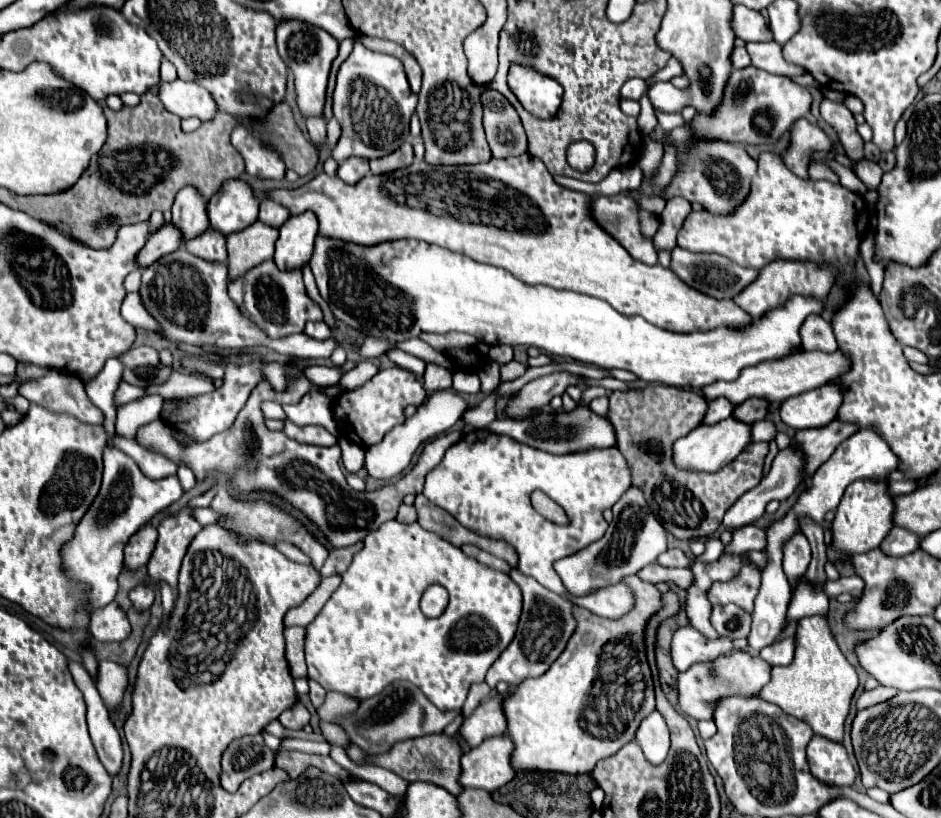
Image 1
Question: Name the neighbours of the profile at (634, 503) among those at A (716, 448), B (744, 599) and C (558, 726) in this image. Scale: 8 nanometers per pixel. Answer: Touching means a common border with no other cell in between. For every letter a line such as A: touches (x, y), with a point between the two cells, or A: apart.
A: apart
B: apart
C: touches (626, 576)

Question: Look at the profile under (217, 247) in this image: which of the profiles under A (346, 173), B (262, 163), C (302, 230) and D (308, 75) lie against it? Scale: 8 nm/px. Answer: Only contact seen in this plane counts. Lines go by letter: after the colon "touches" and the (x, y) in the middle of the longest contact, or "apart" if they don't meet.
A: apart
B: apart
C: apart
D: apart

